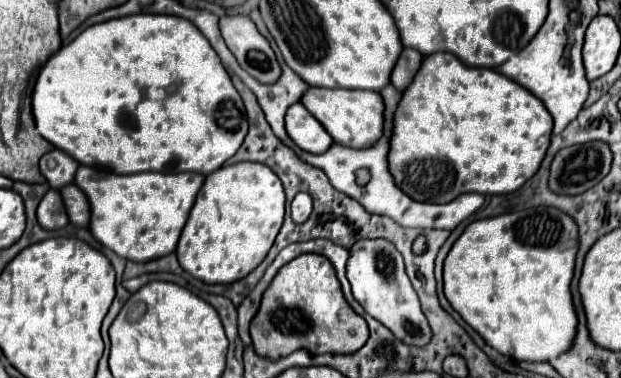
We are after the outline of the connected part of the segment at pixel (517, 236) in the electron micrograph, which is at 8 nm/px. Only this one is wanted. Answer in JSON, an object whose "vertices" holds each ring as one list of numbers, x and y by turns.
{"vertices":[[527,208,473,220,445,258,443,294,453,310,499,354,549,362,573,344,577,316,569,284,577,246,577,224,557,208]]}

